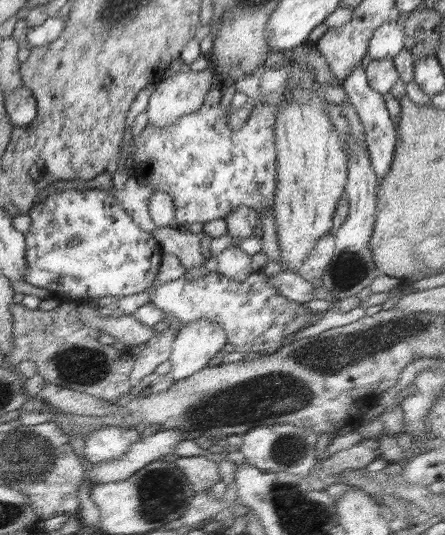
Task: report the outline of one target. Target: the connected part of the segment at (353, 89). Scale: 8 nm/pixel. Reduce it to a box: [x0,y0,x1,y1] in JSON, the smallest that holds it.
[342,66,396,181]

